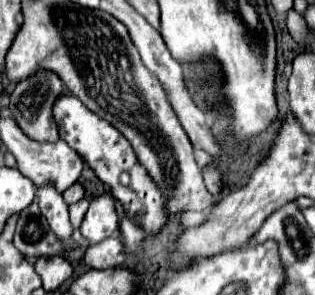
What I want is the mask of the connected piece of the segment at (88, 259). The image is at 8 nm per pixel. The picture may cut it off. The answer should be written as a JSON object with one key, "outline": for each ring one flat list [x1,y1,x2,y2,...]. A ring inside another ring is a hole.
{"outline":[[104,239,96,245,90,245,84,253,84,263,92,269,112,269,122,265,126,259,126,251,120,239]]}

